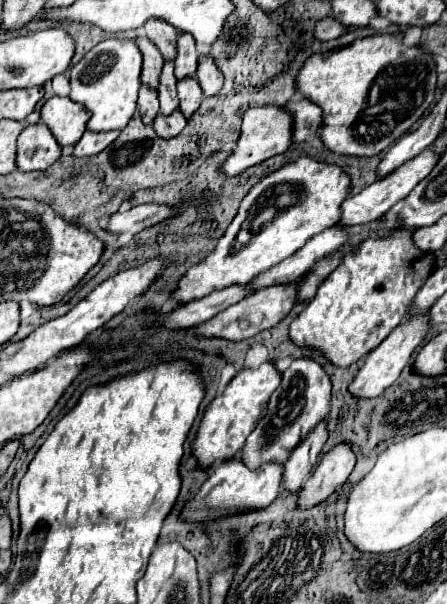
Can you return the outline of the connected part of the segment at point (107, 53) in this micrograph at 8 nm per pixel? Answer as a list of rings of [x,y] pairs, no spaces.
[[[106,39],[90,49],[78,65],[70,69],[72,101],[80,101],[90,113],[90,131],[122,131],[136,111],[136,99],[140,89],[142,53],[132,39]]]

